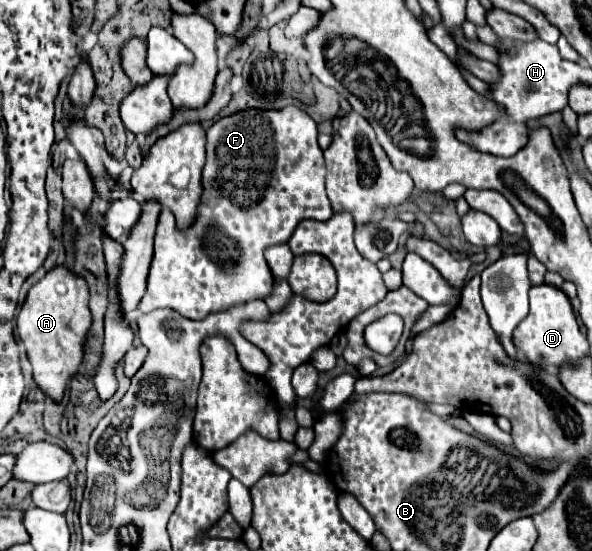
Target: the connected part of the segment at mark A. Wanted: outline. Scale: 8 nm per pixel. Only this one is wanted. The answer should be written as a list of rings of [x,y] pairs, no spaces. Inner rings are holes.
[[[56,267],[50,273],[46,273],[44,279],[40,279],[30,291],[28,297],[21,305],[16,316],[17,330],[20,331],[20,339],[28,359],[32,363],[32,375],[38,387],[52,397],[54,401],[60,401],[64,395],[64,389],[68,381],[74,377],[82,363],[82,345],[86,339],[86,333],[92,325],[92,315],[88,309],[88,285],[84,279],[76,277],[66,267]],[[56,283],[66,283],[68,291],[60,295],[56,291]]]

